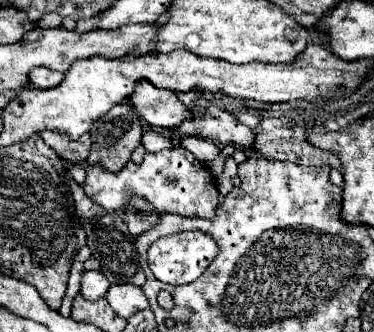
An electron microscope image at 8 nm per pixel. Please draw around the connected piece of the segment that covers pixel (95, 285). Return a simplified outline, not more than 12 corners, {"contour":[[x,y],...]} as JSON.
{"contour":[[97,270],[83,272],[81,294],[95,300],[107,294],[109,280]]}

